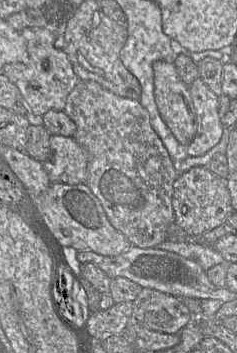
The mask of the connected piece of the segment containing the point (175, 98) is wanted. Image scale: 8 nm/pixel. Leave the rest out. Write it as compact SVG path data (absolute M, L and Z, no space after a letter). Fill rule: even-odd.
M174 62L153 63L154 96L161 118L184 146L193 140L197 119L190 88L179 77Z

